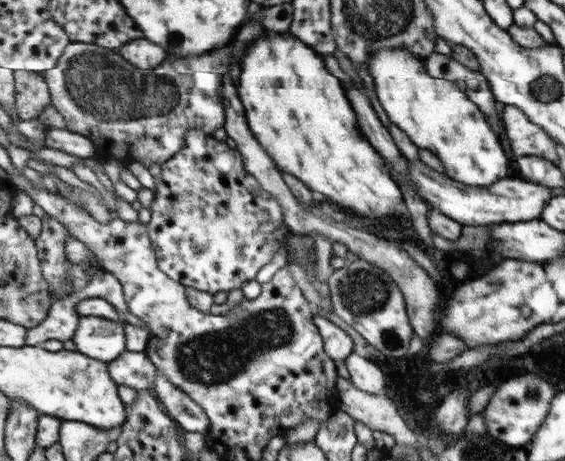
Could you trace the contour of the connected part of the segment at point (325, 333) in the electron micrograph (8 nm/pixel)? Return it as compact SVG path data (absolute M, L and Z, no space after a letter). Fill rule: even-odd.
M313 312L313 322L319 334L323 337L324 350L332 357L332 360L344 360L354 350L352 338L324 316Z

